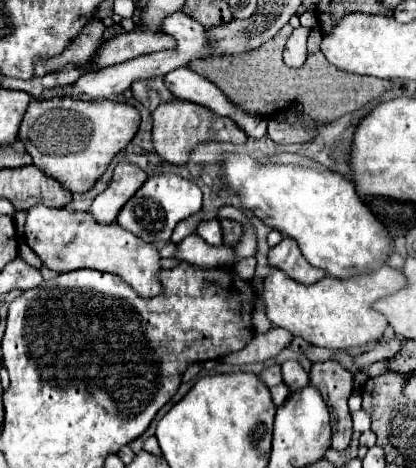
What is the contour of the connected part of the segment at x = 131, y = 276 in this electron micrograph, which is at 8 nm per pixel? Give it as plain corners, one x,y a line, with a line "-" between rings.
43,204
27,212
25,242
39,256
43,266
55,272
71,272
79,268
93,268
123,278
141,298
153,298
163,292
159,280
161,256
153,244
143,242
135,234
123,230
119,224
101,226
85,212
69,212
65,208
49,208

